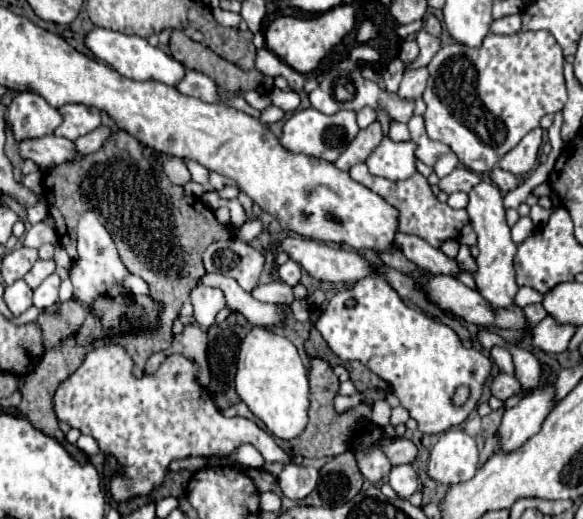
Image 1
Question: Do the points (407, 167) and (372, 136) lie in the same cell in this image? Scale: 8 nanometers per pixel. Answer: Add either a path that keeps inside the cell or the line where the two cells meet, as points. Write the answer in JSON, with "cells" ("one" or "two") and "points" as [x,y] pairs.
{"cells":"two","points":[[365,163],[366,160],[368,160],[369,155],[372,154],[372,152],[380,145],[380,142],[382,142],[384,137],[381,124],[378,121]]}

